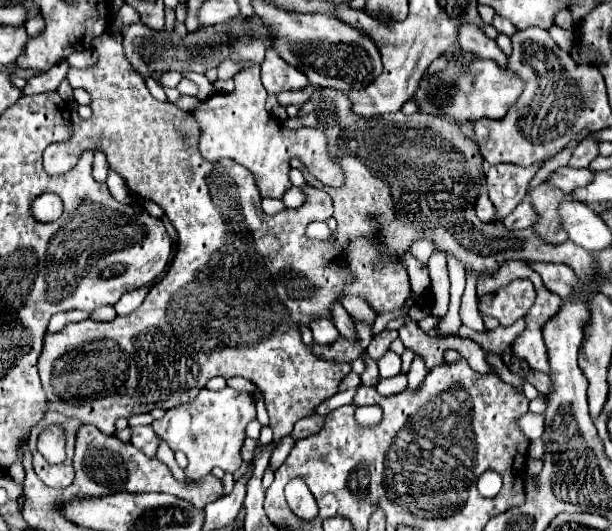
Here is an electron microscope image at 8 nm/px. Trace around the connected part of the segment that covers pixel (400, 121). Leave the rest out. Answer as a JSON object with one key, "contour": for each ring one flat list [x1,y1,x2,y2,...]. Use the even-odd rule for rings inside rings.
{"contour":[[109,29,100,38,94,38,92,42,94,50,98,52,100,56,100,62,98,66,94,68,84,68,84,70,78,70,78,68,70,68,68,72,68,82,72,88,84,88,86,92,90,92,92,96,92,112,94,116,90,120,82,120,76,111,71,111,70,122,72,130,74,130,74,136,68,140,68,142,60,142,60,144,50,144,46,150,44,150,44,170,48,174,62,174,62,172,68,172,72,169,80,154,84,150,102,150,106,154,106,160,110,164,110,168,114,168,122,180,126,182,126,188,128,192,132,192,134,196,138,194,140,198,144,200,150,200,150,202,156,202,168,216,168,220,172,222,172,226,176,228,178,232,178,252,176,252,176,258,168,270,168,274,150,288,148,296,144,298,144,302,140,304,140,308,136,308,132,314,128,316,116,316,114,320,110,322,94,322,94,320,82,320,82,322,74,322,74,324,66,324,60,332,48,332,46,338,44,338,44,350,42,350,42,356,40,356,40,362,38,362,38,370,40,370,40,378,42,378,42,386,44,386,44,392,48,396,48,412,44,416,44,420,40,422,40,426,36,426,30,434,30,442,28,442,28,448,34,456,32,460,32,466,34,466,34,472,38,474,38,478,46,484,46,486,52,486,52,488,66,488,72,484,74,480,74,468,72,468,72,454,74,454,74,430,82,424,94,424,98,426,104,434,114,434,114,424,118,418,128,418,128,416,136,416,136,414,144,414,144,412,152,412,154,408,172,408,172,406,178,406,178,404,184,404,184,402,190,402,196,398,196,394,204,388,204,384,214,378,214,376,222,376,222,378,230,378,230,376,242,376,242,378,248,378,250,382,254,382,264,398,266,398,266,408,268,408,268,416,270,416,270,428,274,430,274,440,280,440,284,436,290,436,294,424,300,420,300,418,306,418,306,416,312,416,314,410,330,396,334,396,338,392,338,384,342,382,342,378,352,370,352,366,347,364,338,364,338,362,328,362,328,360,322,360,322,358,316,358,308,346,304,346,304,342,300,340,300,332,298,332,298,326,302,324,310,324,314,316,326,316,330,318,330,304,340,300,342,296,346,294,360,294,364,296,370,306,376,310,376,314,384,314,384,312,396,312,404,306,406,298,410,296,410,282,408,282,408,274,406,270,402,268,402,264,398,262,398,256,402,256,404,252,410,250,410,244,414,240,420,240,420,238,428,238,436,244,436,248,444,250,444,252,452,252,456,258,460,258,464,262,466,268,472,268,476,270,478,274,482,274,484,270,486,272,496,272,498,266,504,262,504,260,526,260,526,262,560,262,560,264,568,264,572,266,572,270,576,272,578,278,588,278,588,274,592,274,592,262,596,260,594,254,590,252,584,252,580,246,572,244,572,240,566,240,562,242,560,246,548,246,548,242,540,242,540,238,536,238,536,232,532,228,526,228,520,232,510,232,506,230,506,226,502,224,486,224,486,222,480,222,474,214,474,200,478,198,482,186,484,186,484,176,480,174,480,156,478,156,478,146,474,142,470,142,460,130,456,130,456,126,452,126,450,120,446,118,436,118,432,114,402,114,402,112,396,112,396,114,384,114,384,116,376,116,376,118,360,118,356,114,352,114,352,104,348,102,348,96,340,90,328,90,328,88,316,88,316,94,312,94,312,98,300,106,300,112,296,118,288,118,284,124,286,126,316,126,316,128,322,128,328,136,328,142,332,146,332,150,338,150,338,152,348,152,341,153,332,152,336,154,336,158,340,160,344,172,346,172,346,184,342,188,328,188,326,192,320,190,320,182,306,170,306,166,298,160,298,158,292,158,290,160,290,166,292,168,298,168,302,170,306,182,310,186,316,186,316,188,302,188,304,194,308,196,308,202,298,208,298,210,284,210,276,216,266,216,260,208,260,194,258,194,258,188,256,188,256,180,252,176,252,172,248,172,244,166,232,162,232,160,218,160,218,162,206,162,198,150,198,136,196,136,196,130,198,130,198,124,194,120,192,114,176,108,174,104,164,104,164,102,158,102,156,98,150,96,142,76,138,72,134,72,134,68,130,66,130,62,124,58,124,50,122,45,122,36,117,33,114,29],[326,218,336,218,338,222,338,232,332,234,332,238,328,238,326,242,318,242,318,240,312,240,312,238,306,238,306,224,310,224,312,220,326,220],[374,220,380,224,380,234,376,230,372,230,372,226,376,224],[374,238,380,238,380,240,386,240,388,242,388,256,386,258,380,258,378,256,378,250,374,246],[351,255,351,268,348,268,346,264,346,259],[54,424,60,424,64,428,64,434,66,434,66,460,58,466,50,466,48,462,44,462,44,458,38,454,36,450,36,440,38,436,54,426]]}

